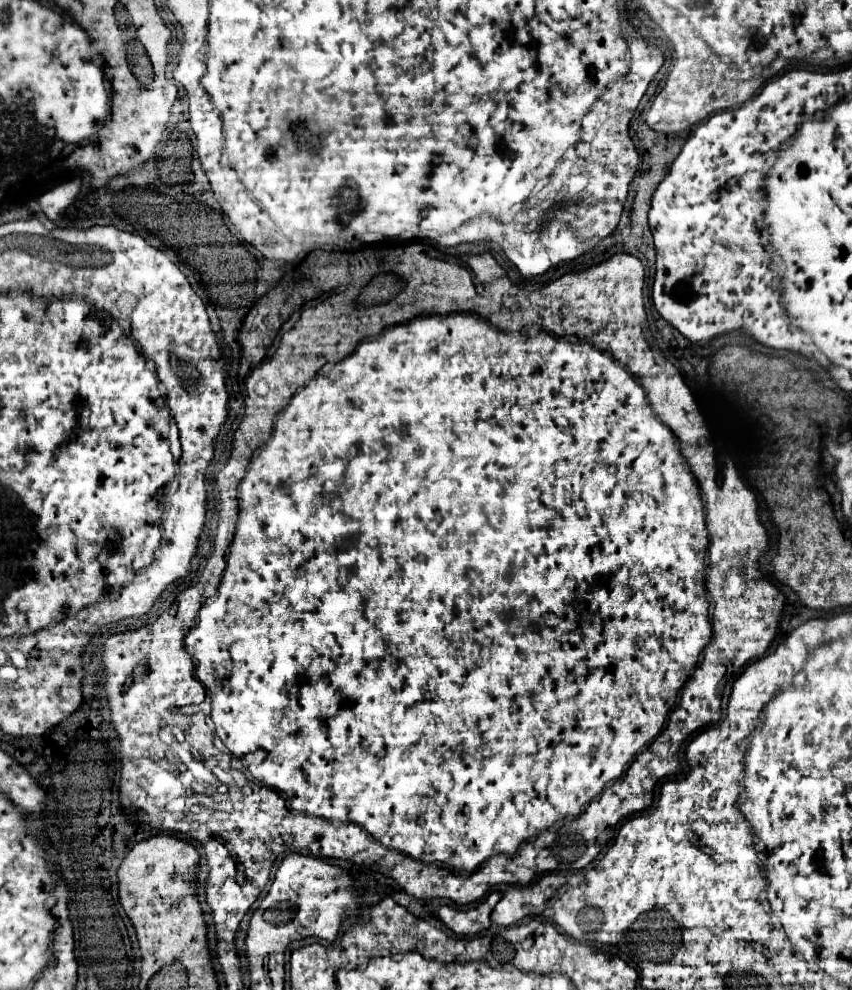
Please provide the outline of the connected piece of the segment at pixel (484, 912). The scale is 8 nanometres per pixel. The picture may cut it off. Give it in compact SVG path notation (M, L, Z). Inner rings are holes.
M491 893L485 901L469 909L453 909L453 907L443 905L435 909L435 917L457 935L475 935L491 925L489 915L499 899L501 899L501 893Z

